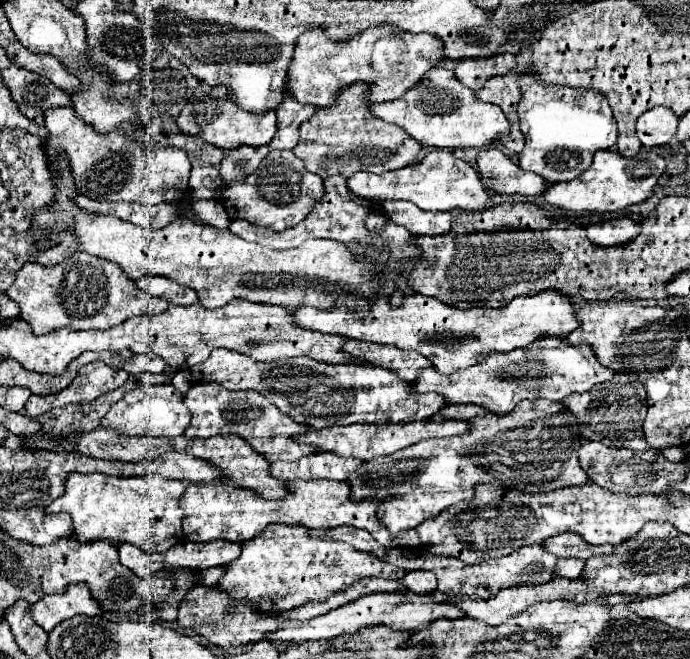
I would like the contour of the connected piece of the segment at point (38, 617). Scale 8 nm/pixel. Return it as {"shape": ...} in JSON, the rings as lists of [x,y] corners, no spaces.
{"shape":[[[74,583],[66,587],[62,595],[46,595],[32,607],[34,621],[46,631],[78,613],[90,617],[102,613],[102,607],[98,607],[98,603],[94,603],[94,597],[90,595],[90,587],[86,587],[84,583]]]}

